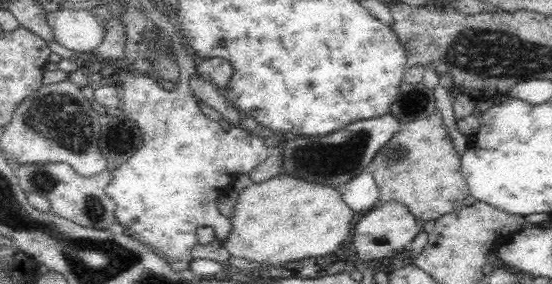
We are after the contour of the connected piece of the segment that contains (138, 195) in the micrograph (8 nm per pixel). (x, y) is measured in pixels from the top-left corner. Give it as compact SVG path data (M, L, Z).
M131 70L129 72L119 72L119 82L121 82L121 88L123 88L123 112L125 112L129 119L135 121L135 125L142 130L143 142L137 149L137 152L127 162L123 163L119 168L112 170L113 178L105 187L105 193L116 204L116 211L114 212L115 220L123 227L123 230L128 231L127 235L131 239L135 239L135 241L145 245L145 247L157 254L160 252L162 254L161 258L165 258L167 262L170 260L173 262L186 262L190 266L195 260L192 257L191 249L195 245L199 245L197 229L205 226L214 228L216 238L221 241L229 236L229 232L232 231L232 221L229 220L229 217L221 215L217 202L225 195L226 191L230 190L232 181L238 175L247 174L247 172L252 171L253 168L261 164L269 156L269 152L261 136L253 133L250 134L249 131L235 126L231 126L231 130L225 132L223 126L219 126L218 122L207 118L199 108L199 102L187 82L179 81L179 84L177 83L177 86L174 86L175 90L167 92L167 90L163 90L162 86L159 86L159 80L155 80L147 75L141 75L141 73L133 73Z

